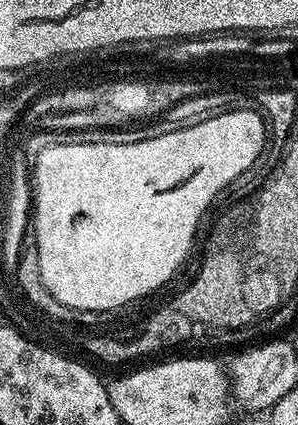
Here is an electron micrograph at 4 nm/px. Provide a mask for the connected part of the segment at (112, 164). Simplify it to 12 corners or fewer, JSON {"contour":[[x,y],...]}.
{"contour":[[234,109],[45,147],[41,279],[99,313],[179,265],[259,141]]}

